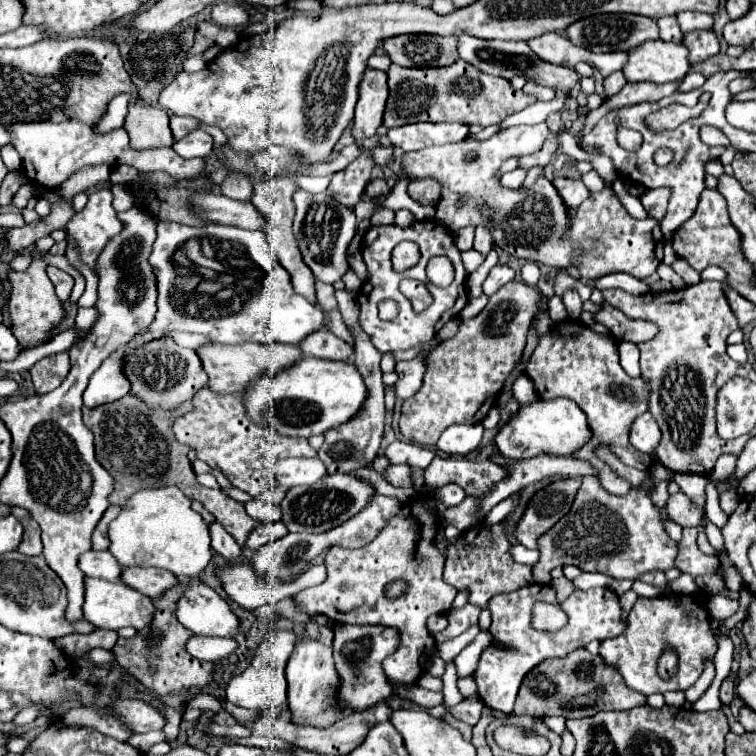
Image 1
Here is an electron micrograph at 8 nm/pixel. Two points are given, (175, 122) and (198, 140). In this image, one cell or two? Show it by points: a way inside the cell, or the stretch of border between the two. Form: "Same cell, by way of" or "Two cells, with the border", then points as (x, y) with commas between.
Two cells, with the border (175, 141), (180, 141), (180, 139), (183, 139), (184, 137), (186, 137), (186, 135), (189, 135), (192, 131), (201, 128)

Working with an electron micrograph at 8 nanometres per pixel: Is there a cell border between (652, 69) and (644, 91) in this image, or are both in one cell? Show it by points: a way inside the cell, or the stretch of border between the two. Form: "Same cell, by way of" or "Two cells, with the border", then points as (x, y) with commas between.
Two cells, with the border (627, 81), (630, 83), (652, 82), (655, 84), (680, 82)

